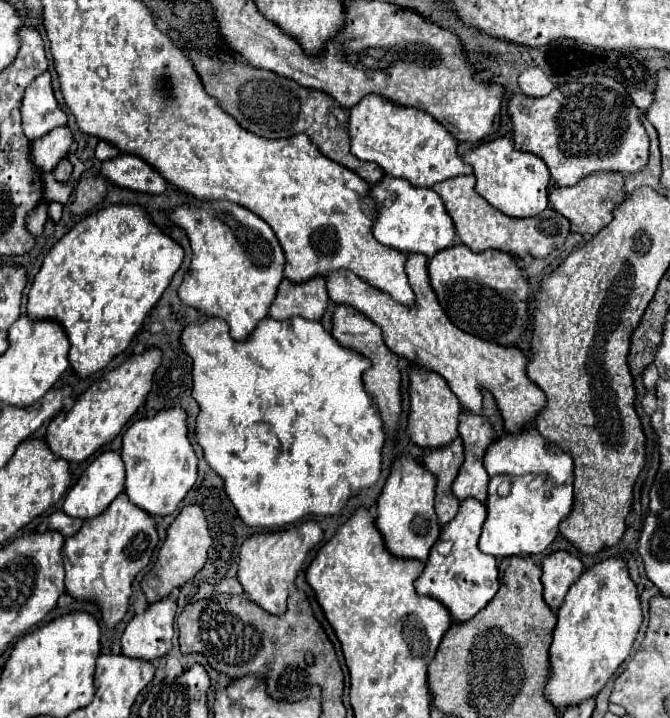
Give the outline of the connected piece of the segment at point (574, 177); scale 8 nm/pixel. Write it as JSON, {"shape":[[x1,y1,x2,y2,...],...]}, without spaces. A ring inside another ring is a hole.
{"shape":[[587,75,571,83,555,87,545,97,527,97,523,93,511,95,507,111,513,123,513,141,521,151,529,151,545,161,555,185,575,185,583,175,595,171,619,171,623,175,637,173,647,165,649,137,639,121,639,109,631,103,629,93,621,83,607,77]]}

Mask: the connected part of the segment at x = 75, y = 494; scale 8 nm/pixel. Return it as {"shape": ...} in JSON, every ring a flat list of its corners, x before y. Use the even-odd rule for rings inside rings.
{"shape":[[105,451,95,457,95,461,83,471,79,481,69,489,65,503,63,503,63,511,67,511,69,517,77,517,77,519,97,517,123,491,123,483,125,483,125,467,123,467,121,455,113,451]]}

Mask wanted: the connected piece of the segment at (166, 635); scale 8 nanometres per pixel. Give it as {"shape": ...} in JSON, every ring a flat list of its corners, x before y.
{"shape":[[173,597,161,599,159,603,153,603,145,609,145,613,135,615,121,637,121,653,133,659,143,659,143,661,155,661,163,655,169,653,171,649,171,639,173,639,173,619,175,619,175,609,177,603]]}

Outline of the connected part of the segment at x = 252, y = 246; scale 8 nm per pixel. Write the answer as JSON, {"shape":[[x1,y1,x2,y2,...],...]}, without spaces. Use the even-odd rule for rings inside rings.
{"shape":[[191,201,167,211,191,243,191,267,177,289,179,299,211,317,225,319,231,337,245,339,269,315,275,291,283,279,285,255,273,229,249,209,231,201]]}

